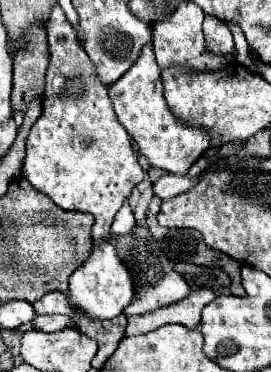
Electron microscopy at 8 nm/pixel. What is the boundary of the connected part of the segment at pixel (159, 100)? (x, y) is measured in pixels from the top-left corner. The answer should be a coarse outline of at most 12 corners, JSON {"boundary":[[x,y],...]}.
{"boundary":[[152,42],[110,86],[120,124],[152,166],[184,176],[208,128],[168,108]]}

